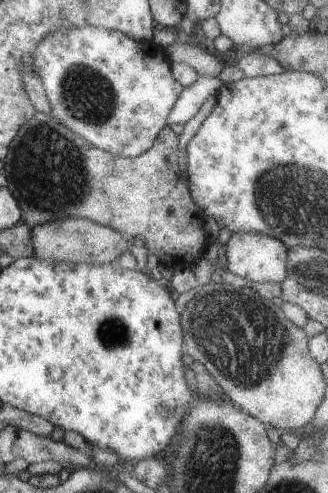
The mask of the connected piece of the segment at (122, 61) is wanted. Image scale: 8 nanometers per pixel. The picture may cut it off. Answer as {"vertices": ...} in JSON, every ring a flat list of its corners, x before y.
{"vertices":[[94,26,59,29,48,34,34,50,33,67,47,93,52,117,90,145,123,158,138,157,154,145,160,130,168,125,167,115,184,88,172,75,165,49,152,41,139,42,119,31]]}

